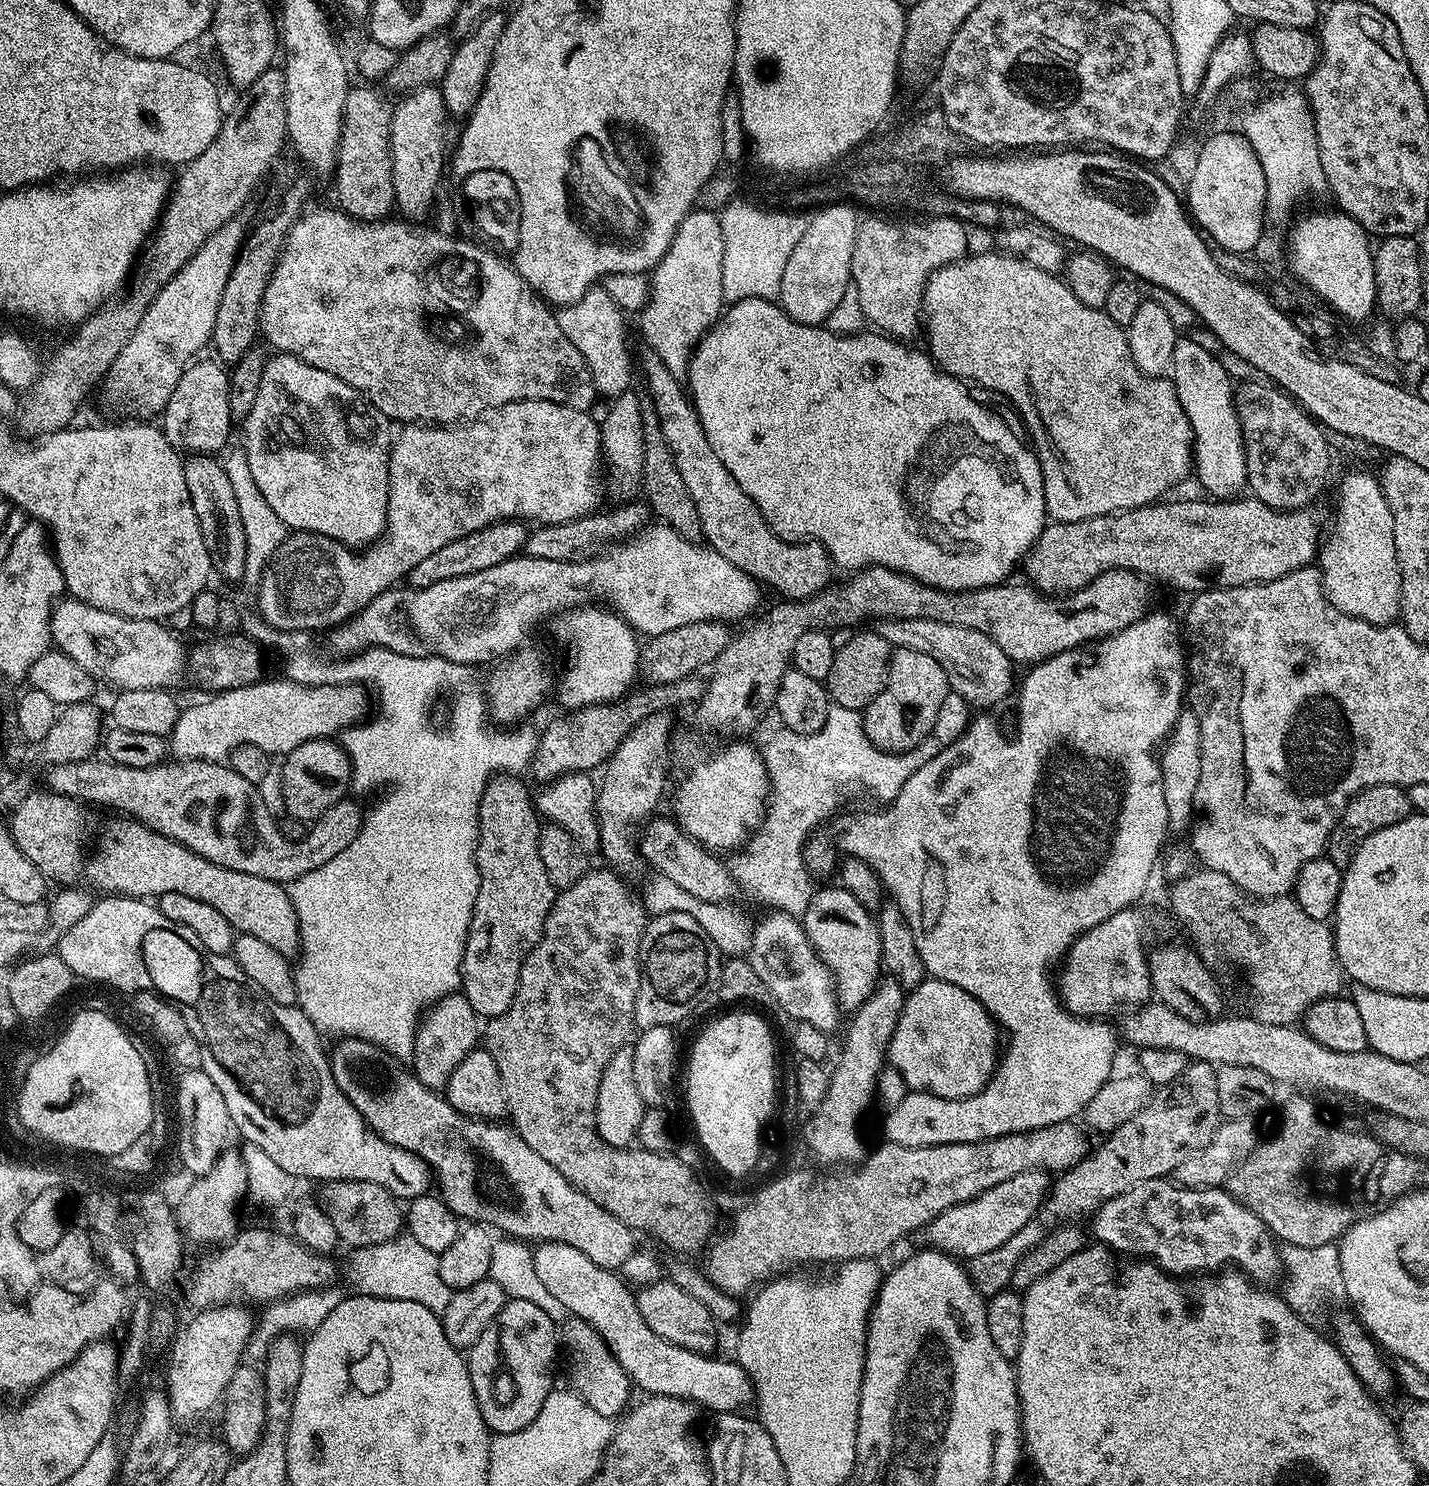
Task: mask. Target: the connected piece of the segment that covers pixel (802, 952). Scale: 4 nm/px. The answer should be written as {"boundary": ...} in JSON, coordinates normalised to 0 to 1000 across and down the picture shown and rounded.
{"boundary":[[[541,613],[540,615],[543,619],[537,618],[537,622],[535,622],[535,624],[529,622],[532,627],[526,624],[526,633],[528,634],[529,638],[524,637],[522,645],[531,658],[535,657],[533,661],[537,659],[535,663],[538,671],[543,668],[540,673],[544,670],[546,670],[546,673],[549,673],[549,676],[545,680],[549,684],[557,681],[555,687],[558,688],[561,684],[563,684],[559,688],[570,691],[574,689],[572,692],[574,694],[582,695],[582,692],[585,689],[585,681],[586,682],[582,657],[568,639],[568,635],[563,627],[562,621],[558,617],[551,616],[549,614]]]}

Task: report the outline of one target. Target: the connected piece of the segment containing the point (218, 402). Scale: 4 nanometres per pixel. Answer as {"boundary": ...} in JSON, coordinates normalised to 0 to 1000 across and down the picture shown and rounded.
{"boundary":[[[138,241],[132,245],[113,278],[113,290],[121,301],[132,306],[151,306],[160,296],[164,282],[160,264],[160,251],[150,242]]]}

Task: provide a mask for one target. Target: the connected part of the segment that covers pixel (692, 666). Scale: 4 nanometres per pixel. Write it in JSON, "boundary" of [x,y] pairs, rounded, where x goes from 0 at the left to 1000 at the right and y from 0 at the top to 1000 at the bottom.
{"boundary":[[[492,417],[480,421],[474,421],[474,424],[469,424],[466,427],[456,429],[448,437],[446,455],[451,461],[462,460],[473,460],[475,457],[489,453],[489,450],[495,450],[500,448],[501,443],[508,437],[511,430],[510,421],[500,417]]]}

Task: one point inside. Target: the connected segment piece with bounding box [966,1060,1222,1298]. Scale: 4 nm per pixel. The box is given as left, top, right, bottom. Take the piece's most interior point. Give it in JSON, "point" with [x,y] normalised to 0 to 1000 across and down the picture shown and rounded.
{"point":[826,752]}

